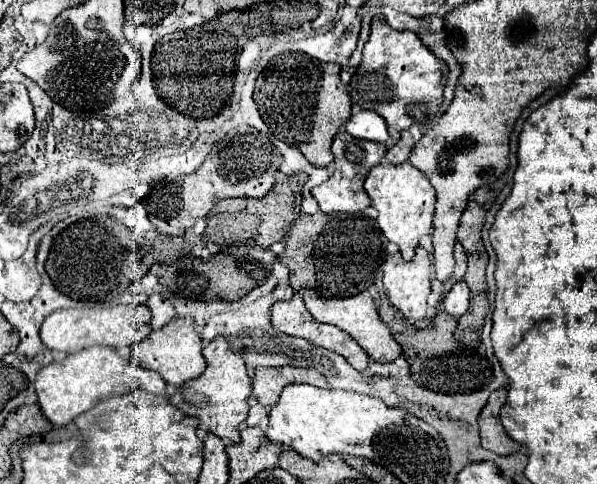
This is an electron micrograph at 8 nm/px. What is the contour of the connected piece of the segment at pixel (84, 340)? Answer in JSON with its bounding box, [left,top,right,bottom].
[41,305,151,353]

